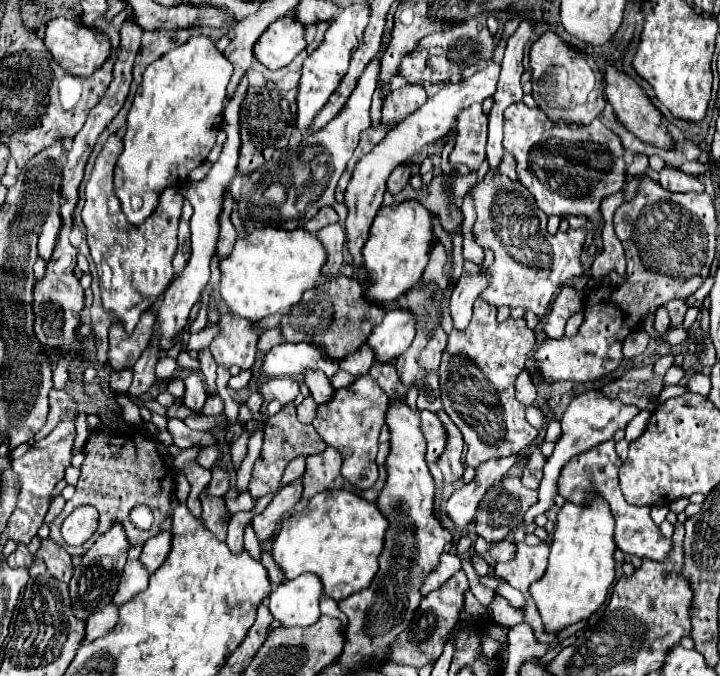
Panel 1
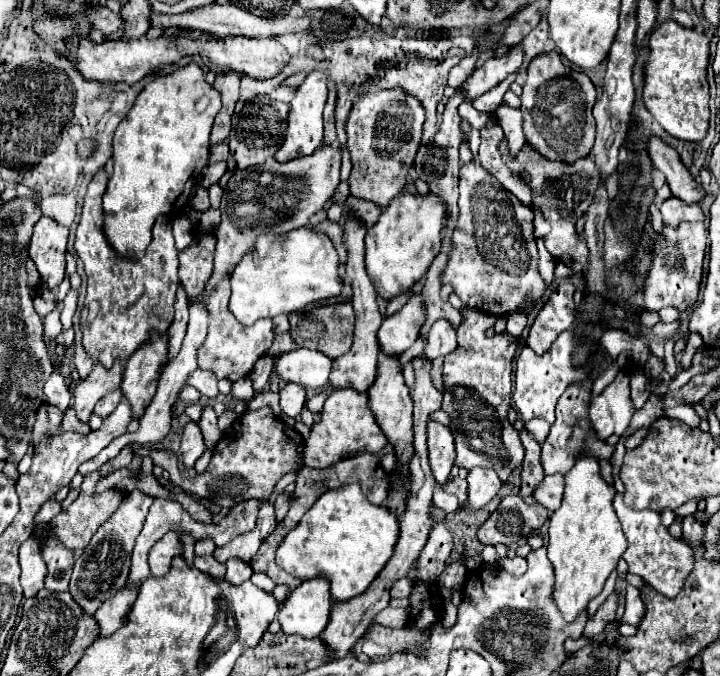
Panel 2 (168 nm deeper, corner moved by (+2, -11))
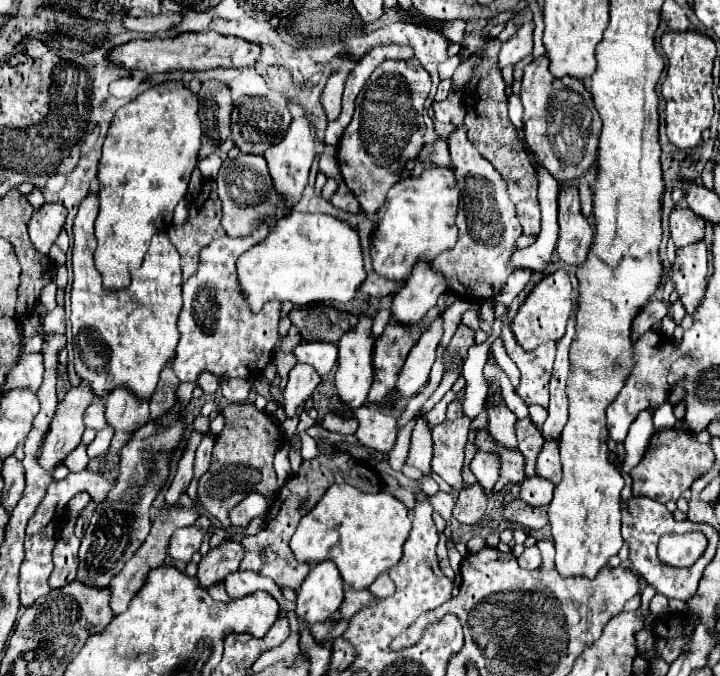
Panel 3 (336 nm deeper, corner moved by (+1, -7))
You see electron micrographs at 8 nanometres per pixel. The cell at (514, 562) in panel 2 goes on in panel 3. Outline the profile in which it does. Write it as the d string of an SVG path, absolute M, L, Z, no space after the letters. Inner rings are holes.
M537 546L525 548L525 552L517 558L517 562L519 562L519 566L525 568L525 570L535 570L535 568L539 568L539 564L541 564L541 554L539 554Z

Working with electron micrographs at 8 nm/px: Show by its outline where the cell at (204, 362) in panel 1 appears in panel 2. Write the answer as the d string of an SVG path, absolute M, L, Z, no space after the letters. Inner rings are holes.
M210 406L204 408L198 426L200 426L200 430L202 430L202 436L204 436L204 444L206 444L206 448L212 450L212 448L218 444L222 432L220 432L218 426L216 426L216 414L214 414L214 410L212 410Z

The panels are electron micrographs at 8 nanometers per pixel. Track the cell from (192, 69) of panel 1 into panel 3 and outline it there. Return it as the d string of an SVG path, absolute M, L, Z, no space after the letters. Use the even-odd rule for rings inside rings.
M179 80L153 84L135 100L117 110L109 126L103 154L99 160L99 216L95 220L95 266L103 276L103 286L121 290L131 284L131 268L141 268L149 248L149 240L159 230L169 230L177 202L187 194L191 172L199 162L201 148L201 118L199 98Z

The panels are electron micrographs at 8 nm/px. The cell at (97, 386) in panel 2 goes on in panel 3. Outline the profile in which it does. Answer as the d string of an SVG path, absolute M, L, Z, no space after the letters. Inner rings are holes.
M89 384L71 388L65 398L57 406L57 414L51 422L51 428L45 436L45 444L39 456L39 464L43 468L53 468L59 460L63 460L79 442L85 430L83 414L85 408L93 402L93 390Z

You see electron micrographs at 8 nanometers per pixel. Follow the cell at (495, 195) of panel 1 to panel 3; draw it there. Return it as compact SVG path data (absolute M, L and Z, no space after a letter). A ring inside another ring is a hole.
M457 128L449 136L449 150L451 166L461 188L461 208L457 214L459 240L451 250L435 258L433 270L445 276L449 292L457 296L473 296L475 300L481 300L483 296L497 296L513 272L525 270L511 266L511 258L517 252L517 238L523 234L521 224L515 216L515 206L509 200L505 180L475 150L465 128Z

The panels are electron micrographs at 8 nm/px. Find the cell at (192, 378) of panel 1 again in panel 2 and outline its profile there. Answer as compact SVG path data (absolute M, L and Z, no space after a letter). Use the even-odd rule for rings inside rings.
M196 422L186 424L182 442L180 442L180 452L182 452L182 464L186 468L194 468L196 460L204 454L204 440L200 440L200 428Z

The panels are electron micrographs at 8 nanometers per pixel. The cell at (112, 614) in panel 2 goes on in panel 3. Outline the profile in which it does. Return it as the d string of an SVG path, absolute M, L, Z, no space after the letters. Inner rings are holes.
M179 506L179 508L173 508L173 510L169 512L169 516L161 514L161 516L153 522L151 532L149 532L147 540L143 542L143 546L139 548L139 552L125 564L125 568L121 570L121 574L117 574L117 576L111 580L111 584L109 584L109 592L111 592L111 608L113 608L113 614L115 614L115 616L127 610L131 598L133 598L135 592L141 588L145 576L147 576L153 568L165 564L165 558L167 558L167 544L169 544L171 534L173 534L177 528L181 528L181 526L191 526L191 524L195 524L197 516L199 516L197 508Z

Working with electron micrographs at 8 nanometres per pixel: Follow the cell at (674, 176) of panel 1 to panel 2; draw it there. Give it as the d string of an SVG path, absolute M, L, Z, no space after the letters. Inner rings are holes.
M674 196L668 198L662 208L660 208L662 216L664 216L664 224L670 228L680 226L682 222L698 222L704 220L704 212L700 208L700 204L684 204L682 200L676 200Z

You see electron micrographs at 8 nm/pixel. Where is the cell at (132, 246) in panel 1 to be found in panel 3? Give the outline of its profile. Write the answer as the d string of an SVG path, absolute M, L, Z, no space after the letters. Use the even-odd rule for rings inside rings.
M87 194L87 198L81 202L73 234L73 294L71 294L71 330L73 330L73 348L75 348L75 370L81 376L83 382L87 382L97 396L103 396L103 392L111 392L117 386L129 388L135 396L149 400L163 366L175 356L175 346L179 342L179 330L177 330L177 316L181 310L181 266L179 266L179 252L173 248L167 232L157 232L151 240L151 246L147 250L147 256L143 260L143 266L139 274L133 274L133 280L123 290L107 290L101 284L101 274L97 274L93 252L95 252L95 234L93 234L93 222L97 218L99 204L97 194Z

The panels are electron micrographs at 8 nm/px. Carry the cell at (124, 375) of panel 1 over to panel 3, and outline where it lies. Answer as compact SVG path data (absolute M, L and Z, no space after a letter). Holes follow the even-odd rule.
M93 400L93 404L85 412L85 426L101 430L105 426L105 400Z

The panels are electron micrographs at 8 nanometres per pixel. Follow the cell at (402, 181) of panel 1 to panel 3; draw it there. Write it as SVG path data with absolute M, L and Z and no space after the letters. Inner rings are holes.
M387 60L367 80L355 100L355 114L339 140L341 176L357 196L363 212L377 212L387 190L401 180L403 168L423 146L423 104L431 90L429 72L415 60Z

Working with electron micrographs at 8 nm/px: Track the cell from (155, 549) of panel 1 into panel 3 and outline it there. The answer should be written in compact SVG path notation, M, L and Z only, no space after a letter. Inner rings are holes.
M185 526L185 528L179 528L177 532L173 532L171 540L169 540L169 550L167 554L175 560L181 560L181 562L189 562L191 556L199 550L201 546L201 538L207 530L199 530L197 526Z

